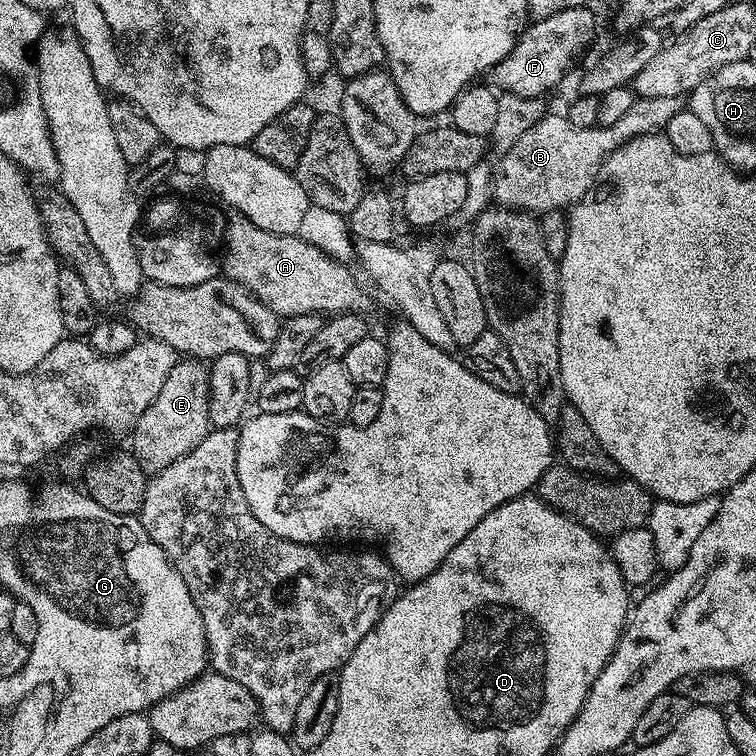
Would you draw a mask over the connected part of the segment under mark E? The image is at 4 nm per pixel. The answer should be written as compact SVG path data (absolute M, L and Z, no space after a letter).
M199 358L177 359L174 370L166 378L158 398L146 406L142 418L130 430L132 456L142 466L142 470L155 474L166 470L178 458L190 454L198 442L207 438L210 431L208 423L208 399L210 398L209 365Z

